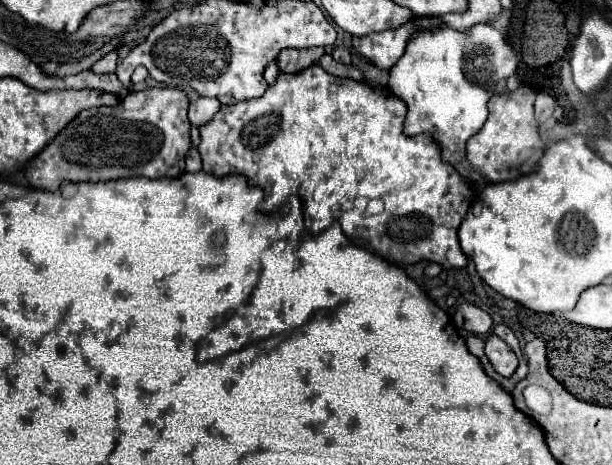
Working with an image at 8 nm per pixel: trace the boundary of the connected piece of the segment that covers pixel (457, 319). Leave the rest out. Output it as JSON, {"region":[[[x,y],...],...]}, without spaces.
{"region":[[[463,302],[457,306],[453,323],[457,329],[465,329],[469,333],[483,333],[483,335],[487,335],[487,331],[491,331],[491,325],[493,325],[491,317],[483,309],[469,302]]]}

